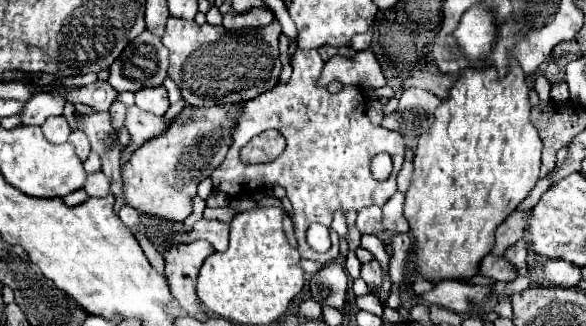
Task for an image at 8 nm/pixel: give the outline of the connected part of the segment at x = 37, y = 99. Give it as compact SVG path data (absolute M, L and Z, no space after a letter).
M40 93L28 99L22 109L22 125L42 125L52 115L62 115L66 105L66 97L58 97L52 93Z

